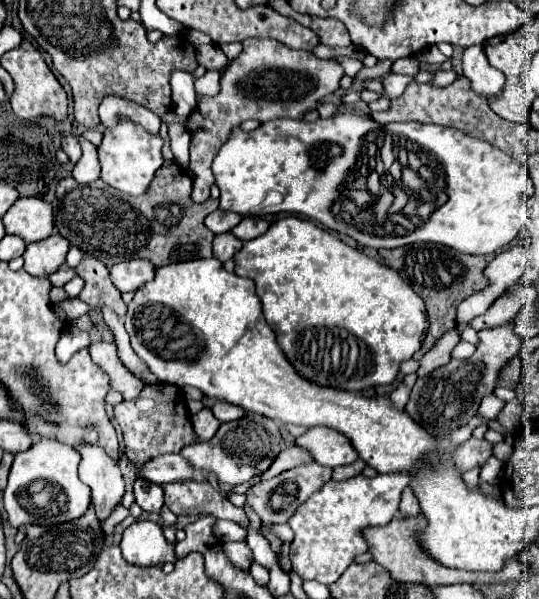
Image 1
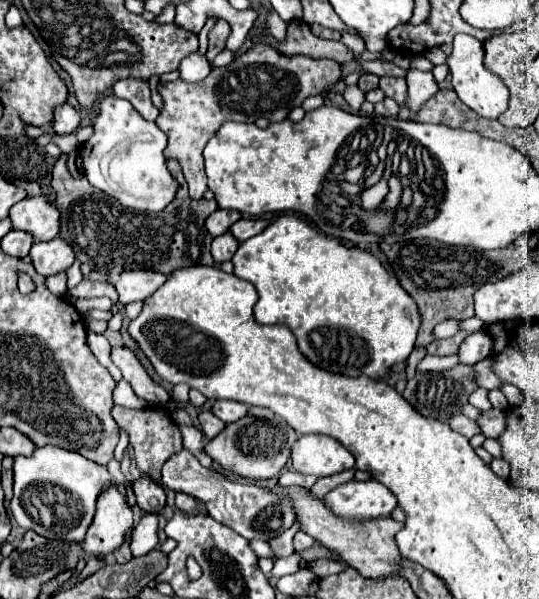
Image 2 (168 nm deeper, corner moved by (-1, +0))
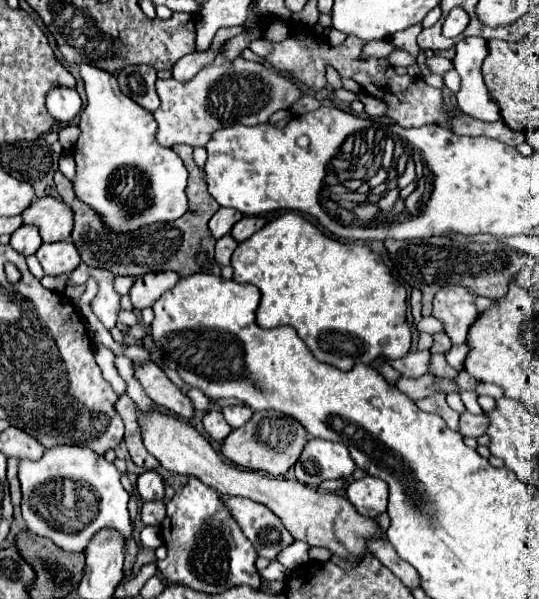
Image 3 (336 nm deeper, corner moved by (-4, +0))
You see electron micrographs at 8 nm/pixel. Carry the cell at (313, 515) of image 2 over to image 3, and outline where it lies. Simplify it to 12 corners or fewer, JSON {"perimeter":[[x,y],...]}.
{"perimeter":[[142,411],[174,473],[272,509],[294,539],[344,561],[384,533],[336,493],[228,465],[188,423]]}

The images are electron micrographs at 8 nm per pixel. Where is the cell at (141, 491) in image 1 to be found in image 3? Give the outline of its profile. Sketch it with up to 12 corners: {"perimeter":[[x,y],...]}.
{"perimeter":[[156,471],[138,477],[142,501],[162,501],[164,483]]}

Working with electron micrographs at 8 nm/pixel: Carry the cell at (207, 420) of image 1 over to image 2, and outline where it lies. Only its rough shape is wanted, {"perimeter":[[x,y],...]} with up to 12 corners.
{"perimeter":[[211,411],[199,413],[201,431],[213,439],[225,427]]}

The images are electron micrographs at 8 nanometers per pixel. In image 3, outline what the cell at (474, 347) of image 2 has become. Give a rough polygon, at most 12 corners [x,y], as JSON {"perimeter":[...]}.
{"perimeter":[[468,343],[452,347],[446,361],[454,369],[464,367],[468,357]]}

